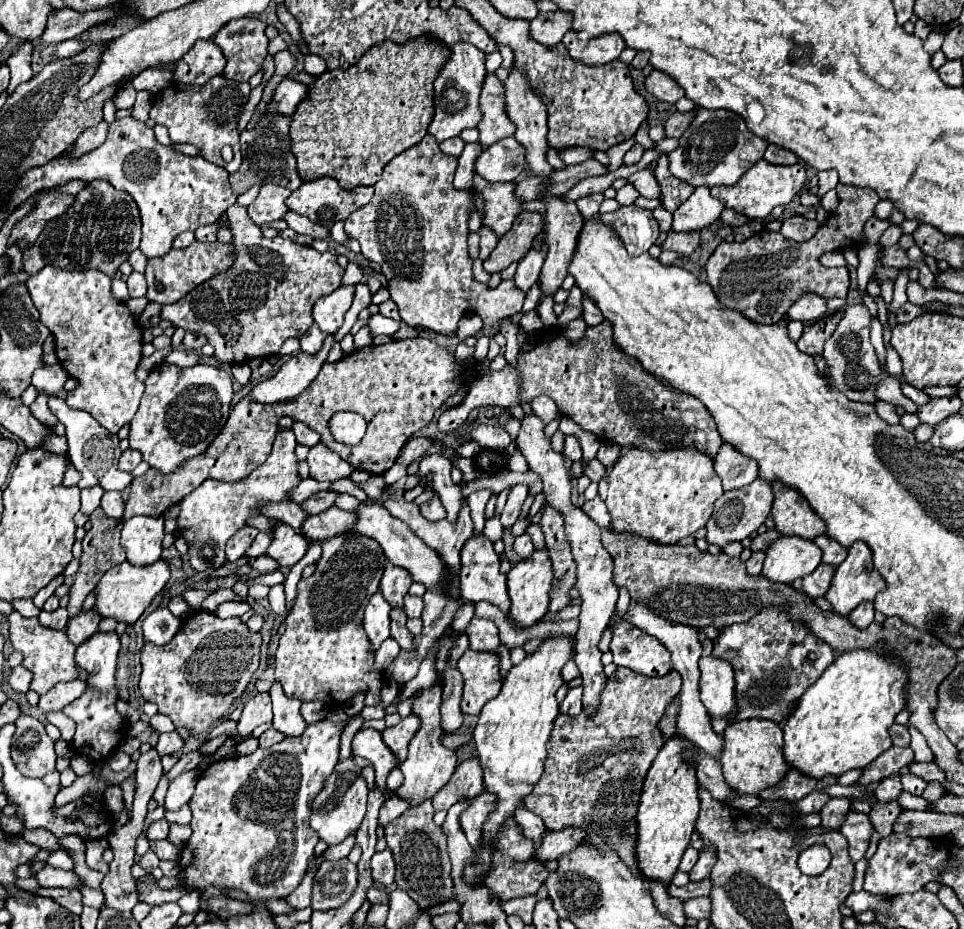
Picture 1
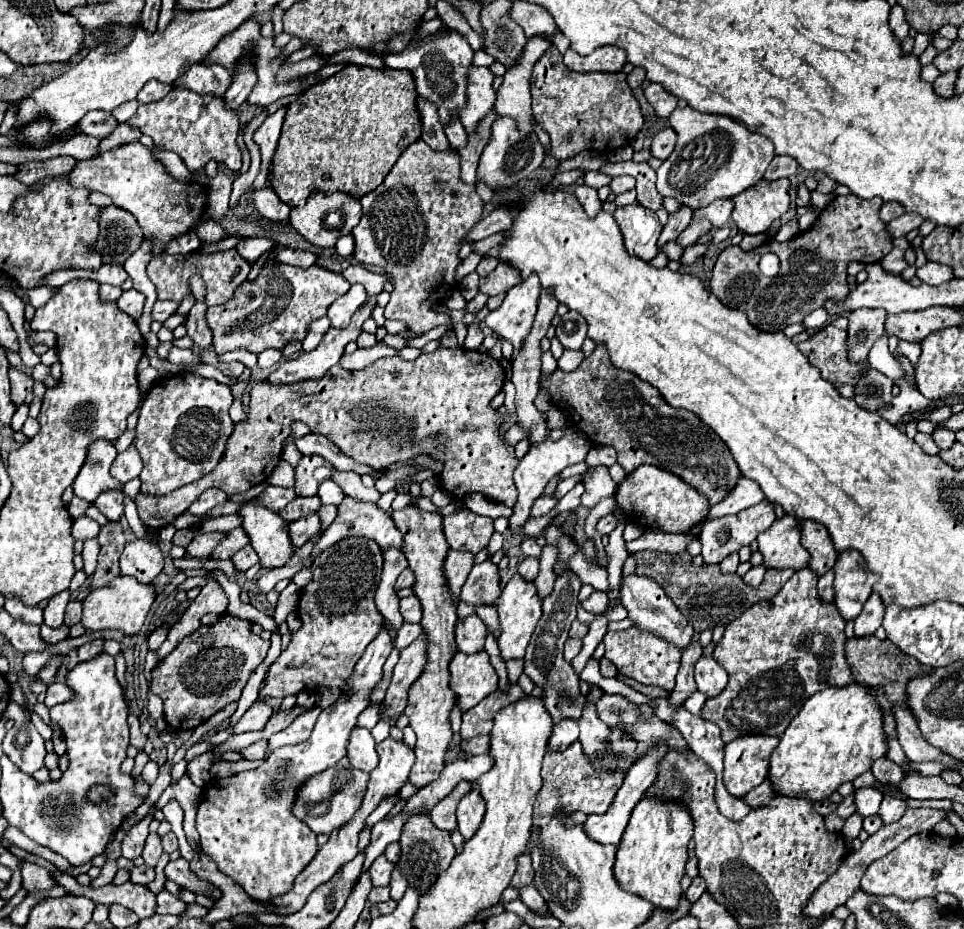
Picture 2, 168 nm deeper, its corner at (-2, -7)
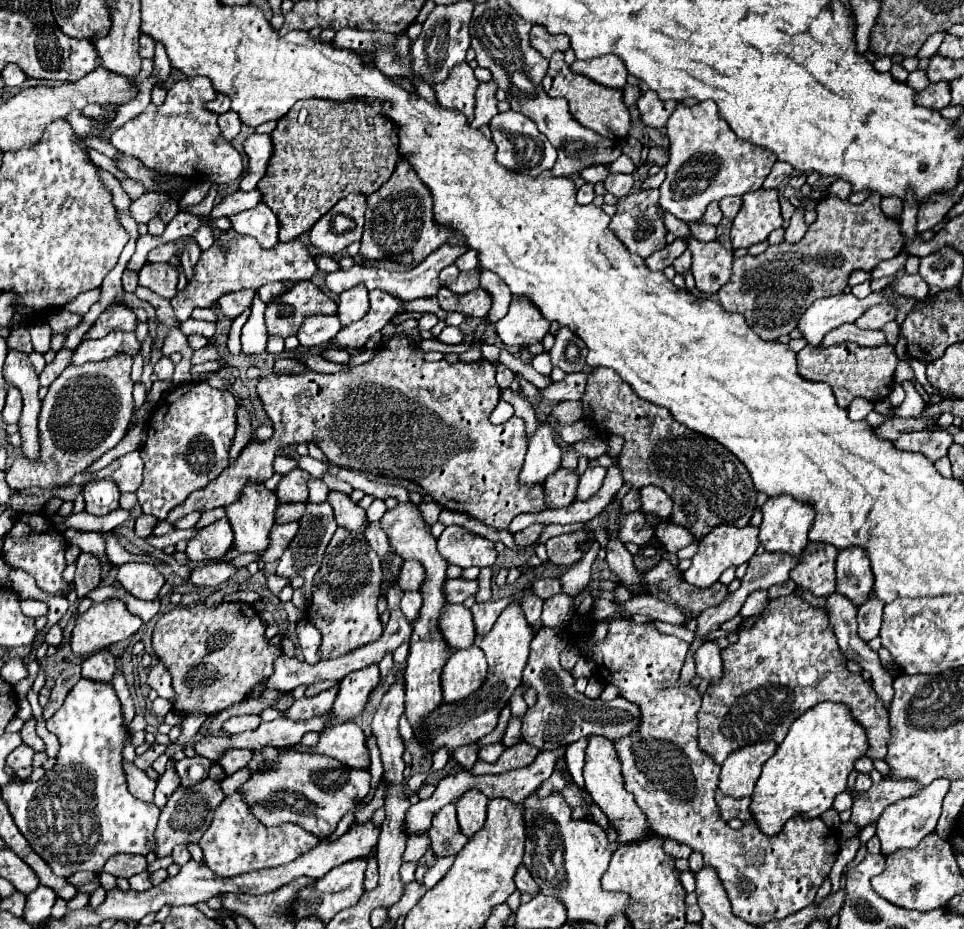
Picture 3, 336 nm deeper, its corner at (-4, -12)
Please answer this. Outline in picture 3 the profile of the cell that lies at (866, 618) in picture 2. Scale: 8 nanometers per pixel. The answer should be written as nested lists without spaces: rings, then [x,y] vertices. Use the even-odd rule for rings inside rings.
[[[873,598],[867,604],[857,608],[857,622],[859,622],[859,638],[869,642],[877,638],[881,628],[881,616],[883,616],[883,602]]]

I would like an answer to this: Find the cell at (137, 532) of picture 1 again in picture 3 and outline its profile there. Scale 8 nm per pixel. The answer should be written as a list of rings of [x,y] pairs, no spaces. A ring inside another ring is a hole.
[[[123,564],[117,568],[117,582],[139,600],[159,600],[165,578],[153,564]]]

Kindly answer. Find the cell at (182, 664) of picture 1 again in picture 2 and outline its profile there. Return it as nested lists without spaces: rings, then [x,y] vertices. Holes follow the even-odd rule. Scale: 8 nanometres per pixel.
[[[223,613],[217,623],[209,625],[209,627],[201,625],[195,633],[187,635],[171,651],[169,657],[165,657],[161,663],[157,663],[157,667],[151,671],[149,691],[163,699],[165,721],[171,729],[175,729],[175,731],[195,729],[205,719],[209,719],[215,711],[223,709],[227,703],[239,701],[245,683],[249,681],[249,677],[257,669],[257,665],[263,663],[267,651],[269,651],[269,641],[263,641],[259,635],[251,633],[251,621],[243,621],[243,619],[237,619],[237,617]]]

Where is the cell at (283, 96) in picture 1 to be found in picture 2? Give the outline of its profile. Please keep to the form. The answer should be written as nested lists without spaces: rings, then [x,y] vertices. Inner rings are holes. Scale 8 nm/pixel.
[[[281,107],[277,109],[273,115],[269,115],[265,119],[265,123],[255,131],[253,139],[255,143],[261,147],[261,173],[257,175],[255,183],[253,183],[253,189],[261,189],[267,185],[267,169],[269,169],[269,161],[275,153],[275,147],[277,147],[277,139],[279,139],[279,133],[281,133],[281,125],[283,125],[283,117],[287,113],[287,107]]]

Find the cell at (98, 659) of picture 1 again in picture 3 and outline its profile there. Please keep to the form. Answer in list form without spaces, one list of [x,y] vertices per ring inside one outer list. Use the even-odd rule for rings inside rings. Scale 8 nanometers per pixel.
[[[81,678],[67,694],[63,706],[47,720],[47,728],[59,738],[55,768],[45,770],[45,776],[37,782],[25,782],[25,784],[11,782],[5,788],[1,788],[1,794],[9,806],[9,812],[17,828],[27,838],[31,848],[51,866],[55,876],[69,878],[81,870],[99,874],[103,872],[105,862],[115,854],[125,852],[125,854],[147,856],[149,852],[155,852],[153,832],[161,810],[155,804],[137,800],[127,790],[125,772],[121,768],[125,728],[123,728],[121,704],[113,686]]]

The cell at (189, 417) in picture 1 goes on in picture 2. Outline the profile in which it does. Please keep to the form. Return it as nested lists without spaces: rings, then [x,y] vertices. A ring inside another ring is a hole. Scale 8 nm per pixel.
[[[183,375],[163,379],[147,395],[139,409],[133,447],[141,453],[143,471],[141,491],[149,495],[167,495],[203,475],[207,475],[225,451],[225,441],[233,431],[229,407],[231,389],[215,379]]]

